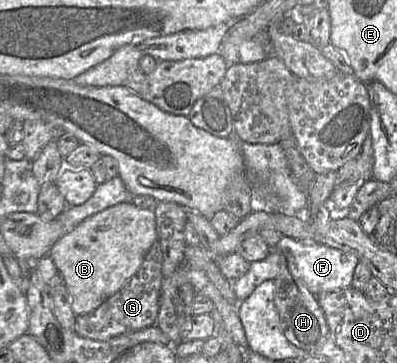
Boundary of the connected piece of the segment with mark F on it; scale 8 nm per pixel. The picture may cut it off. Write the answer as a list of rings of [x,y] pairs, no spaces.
[[[283,235],[275,247],[278,247],[278,251],[281,252],[285,246],[293,250],[299,276],[315,296],[351,286],[354,270],[359,262],[355,252],[336,249],[314,241],[296,240]]]

